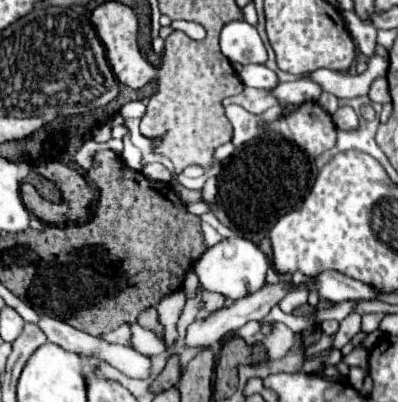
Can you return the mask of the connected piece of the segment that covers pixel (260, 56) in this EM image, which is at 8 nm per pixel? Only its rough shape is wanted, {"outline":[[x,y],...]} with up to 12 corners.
{"outline":[[245,20],[223,26],[221,52],[231,64],[265,64],[267,52]]}

